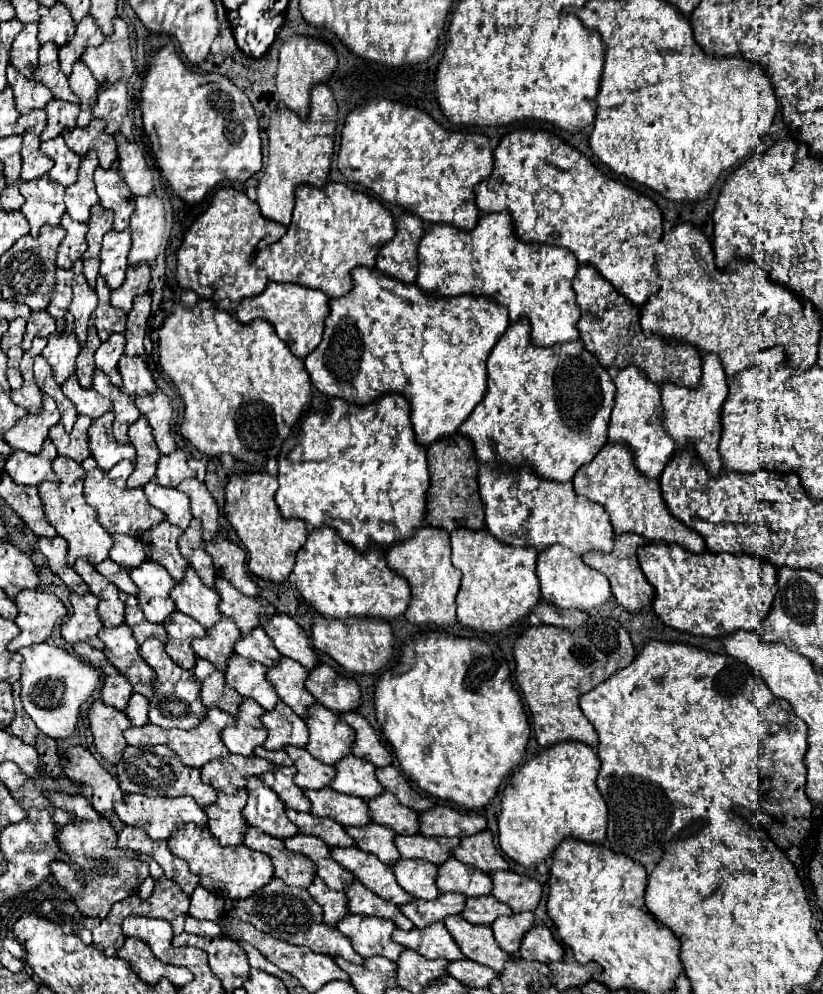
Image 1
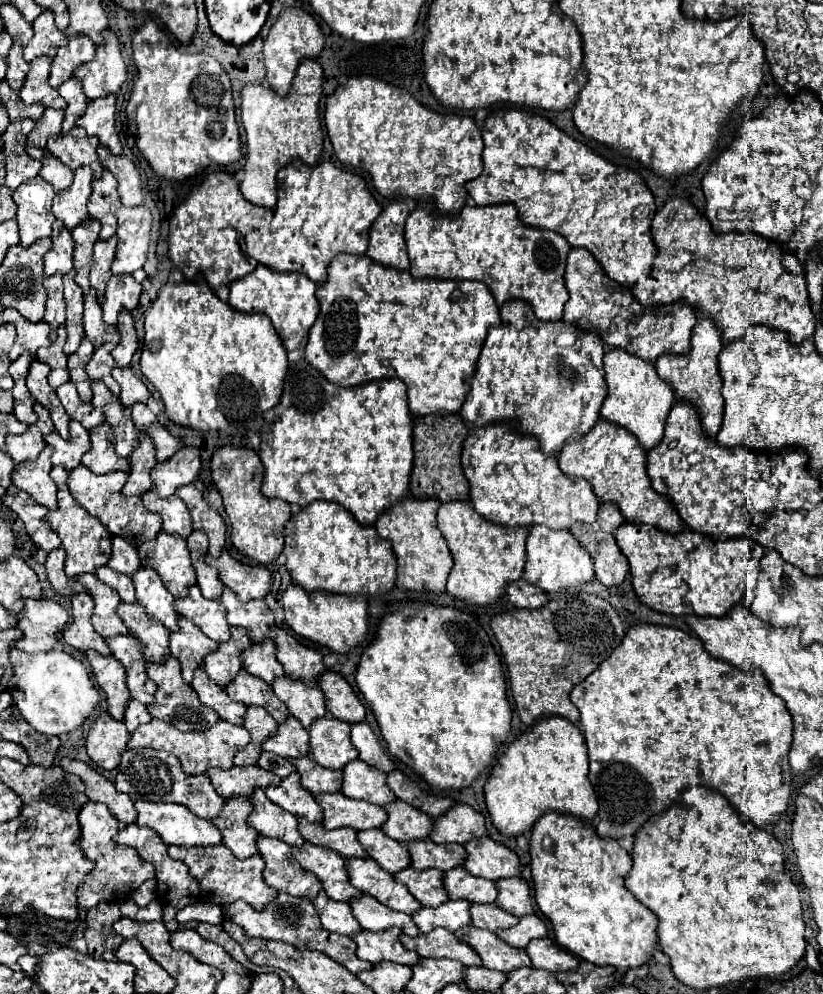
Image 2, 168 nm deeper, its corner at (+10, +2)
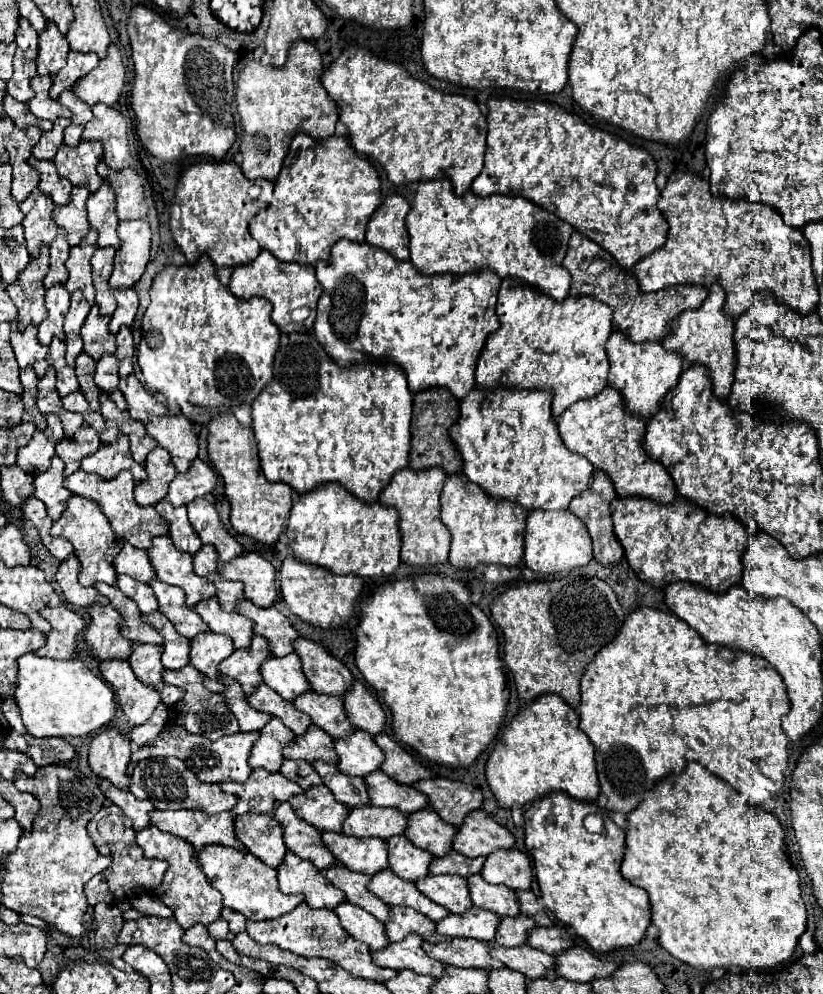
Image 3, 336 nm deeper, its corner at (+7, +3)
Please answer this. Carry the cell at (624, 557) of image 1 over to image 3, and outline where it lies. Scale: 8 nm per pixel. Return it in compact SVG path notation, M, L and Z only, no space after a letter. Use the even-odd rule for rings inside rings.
M595 470L595 478L593 478L589 492L585 492L585 496L573 498L571 506L569 506L569 510L585 524L585 528L593 540L593 556L603 566L615 566L623 558L623 546L617 542L617 538L613 534L613 522L611 522L611 502L615 498L617 498L617 492L615 492L609 476L605 476L605 472Z

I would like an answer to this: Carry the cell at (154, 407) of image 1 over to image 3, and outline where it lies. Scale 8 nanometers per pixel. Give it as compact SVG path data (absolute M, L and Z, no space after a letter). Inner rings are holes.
M149 414L149 422L145 424L145 428L147 434L171 454L171 462L177 472L185 472L199 450L191 422L185 416Z

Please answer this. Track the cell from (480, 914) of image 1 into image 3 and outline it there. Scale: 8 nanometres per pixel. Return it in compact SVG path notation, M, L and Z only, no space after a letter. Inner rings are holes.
M501 916L499 926L497 926L497 936L495 936L495 944L499 946L521 946L527 942L525 932L531 930L535 926L535 922L529 916Z

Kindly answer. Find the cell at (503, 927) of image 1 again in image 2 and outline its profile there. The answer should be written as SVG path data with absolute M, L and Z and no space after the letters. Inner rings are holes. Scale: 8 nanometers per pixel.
M528 915L522 917L520 923L516 927L510 929L502 929L496 933L500 939L504 939L506 943L510 943L512 947L526 947L532 939L542 939L548 935L544 921L538 915Z

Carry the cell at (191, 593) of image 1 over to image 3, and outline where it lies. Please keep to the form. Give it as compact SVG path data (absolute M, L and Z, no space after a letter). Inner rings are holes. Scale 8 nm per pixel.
M209 598L209 600L201 600L197 606L195 606L195 612L203 618L203 622L213 630L213 632L219 632L219 634L227 634L235 648L245 648L251 644L251 636L253 636L253 630L251 630L251 620L241 616L239 612L225 612L221 610L217 598Z

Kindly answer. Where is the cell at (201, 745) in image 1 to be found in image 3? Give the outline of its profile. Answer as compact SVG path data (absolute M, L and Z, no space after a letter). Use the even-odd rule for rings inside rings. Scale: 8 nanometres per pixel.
M171 726L163 728L161 734L151 742L141 746L137 752L131 754L133 762L145 760L145 758L165 758L165 756L175 756L187 764L187 768L197 774L199 780L203 782L221 782L221 780L247 780L251 768L247 764L247 756L253 748L253 742L259 738L259 732L235 732L231 736L223 736L217 742L211 742L205 736L197 736L187 732L185 728Z

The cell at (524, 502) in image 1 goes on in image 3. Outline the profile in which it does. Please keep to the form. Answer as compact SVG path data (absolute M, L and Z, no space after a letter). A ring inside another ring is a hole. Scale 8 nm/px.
M475 388L461 400L461 420L457 420L457 424L453 424L453 442L457 444L457 450L461 452L463 464L465 464L465 476L475 482L477 486L483 488L483 492L495 500L511 500L515 504L519 504L521 508L525 508L525 512L533 512L533 510L567 510L569 502L575 496L581 496L583 492L589 490L591 482L593 482L593 466L589 464L589 460L585 460L583 456L569 452L559 436L557 424L551 418L551 400L549 400L549 392L505 392L505 388L497 388L497 392L477 392Z

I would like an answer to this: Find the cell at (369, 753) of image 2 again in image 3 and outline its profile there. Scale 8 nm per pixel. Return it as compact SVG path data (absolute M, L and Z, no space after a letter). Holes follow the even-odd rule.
M377 734L377 736L373 736L373 740L385 754L385 760L381 762L381 772L389 774L393 780L397 780L401 784L413 784L421 778L433 776L433 772L429 768L419 764L411 754L407 754L387 734Z

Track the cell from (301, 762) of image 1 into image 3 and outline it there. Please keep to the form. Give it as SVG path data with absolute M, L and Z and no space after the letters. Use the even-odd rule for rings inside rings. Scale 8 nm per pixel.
M321 760L313 762L313 768L321 776L323 784L333 792L335 800L339 800L341 804L351 808L351 806L359 806L359 804L369 802L363 778L345 776L343 772L337 770L335 764L327 764L327 762L321 762Z

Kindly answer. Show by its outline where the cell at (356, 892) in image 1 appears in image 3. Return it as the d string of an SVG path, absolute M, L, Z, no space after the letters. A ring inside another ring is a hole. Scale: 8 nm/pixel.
M389 906L389 920L385 922L385 932L391 942L399 942L411 932L419 934L423 940L429 942L443 940L435 932L435 922L407 906Z

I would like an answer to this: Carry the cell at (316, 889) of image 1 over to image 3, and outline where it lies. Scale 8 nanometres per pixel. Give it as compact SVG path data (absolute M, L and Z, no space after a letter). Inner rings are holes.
M341 902L335 910L333 910L339 920L341 926L355 938L365 942L371 950L381 950L389 944L387 936L385 936L385 928L381 922L375 920L375 916L371 916L369 912L365 912L359 906L353 906L349 902Z

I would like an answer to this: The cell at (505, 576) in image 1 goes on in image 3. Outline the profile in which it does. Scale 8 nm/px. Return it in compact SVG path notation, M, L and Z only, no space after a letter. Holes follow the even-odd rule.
M449 476L445 480L441 522L449 528L453 538L449 564L455 570L475 570L479 564L497 564L507 568L517 566L523 558L525 520L527 514L523 508L515 508L515 504L507 500L493 500L467 476Z

